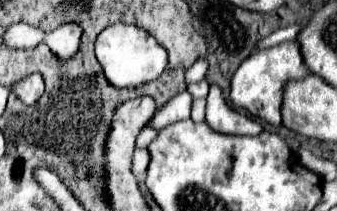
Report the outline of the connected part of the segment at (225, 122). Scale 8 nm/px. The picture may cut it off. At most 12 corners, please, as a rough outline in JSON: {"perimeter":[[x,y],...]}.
{"perimeter":[[219,86],[207,96],[205,122],[219,134],[261,134],[261,124],[231,110]]}

